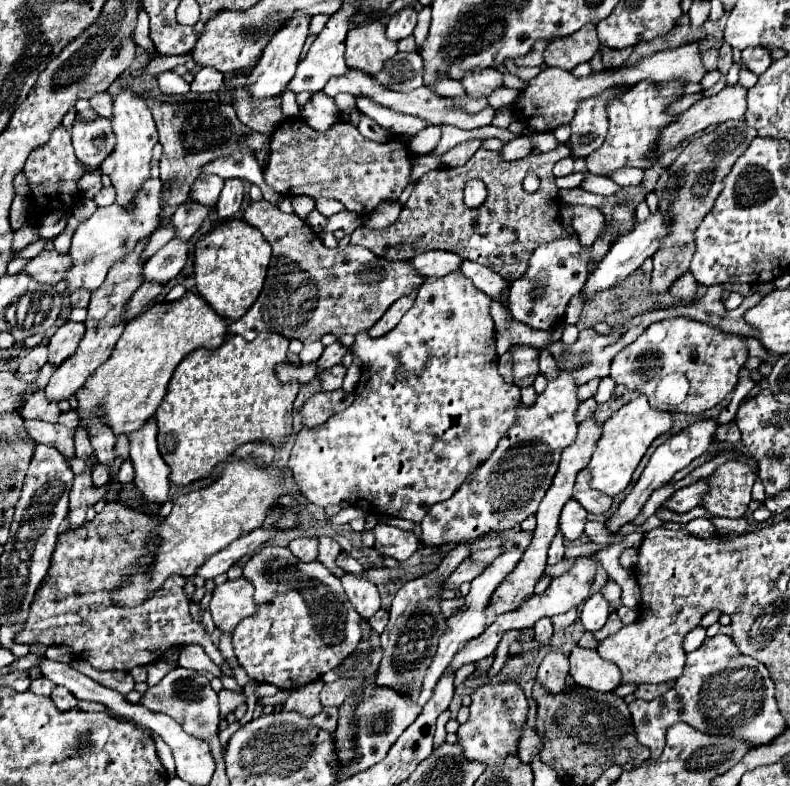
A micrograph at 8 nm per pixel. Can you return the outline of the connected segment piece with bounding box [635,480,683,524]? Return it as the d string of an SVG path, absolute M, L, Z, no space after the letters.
M681 480L679 482L675 482L673 486L663 486L663 488L657 488L653 494L651 494L651 498L645 502L645 506L643 506L643 510L639 512L639 516L635 518L635 524L643 524L649 516L653 516L655 514L655 510L669 498L669 496L673 496L673 492L675 490L679 490L679 488L683 488L683 484L681 484Z

